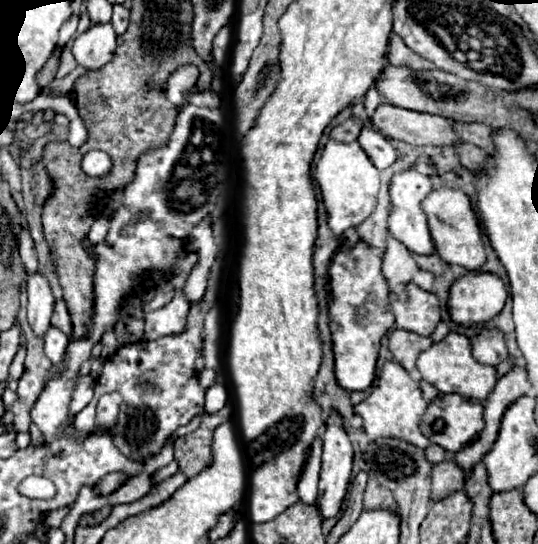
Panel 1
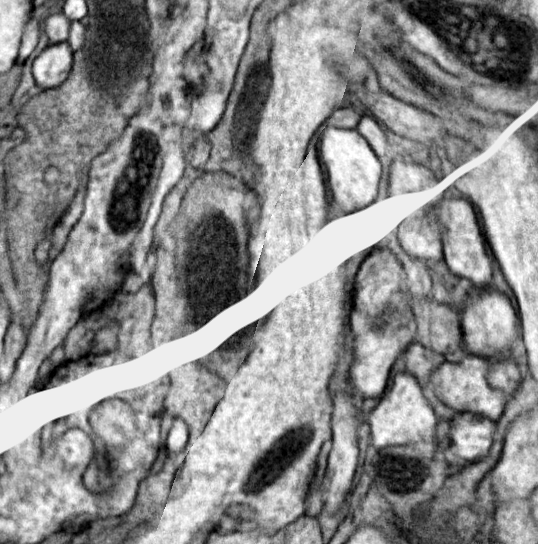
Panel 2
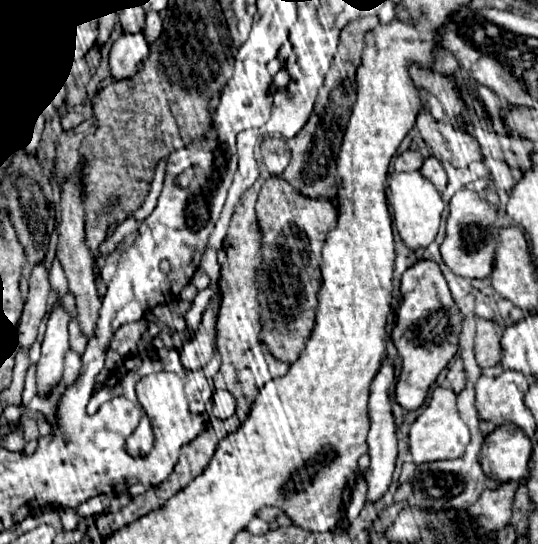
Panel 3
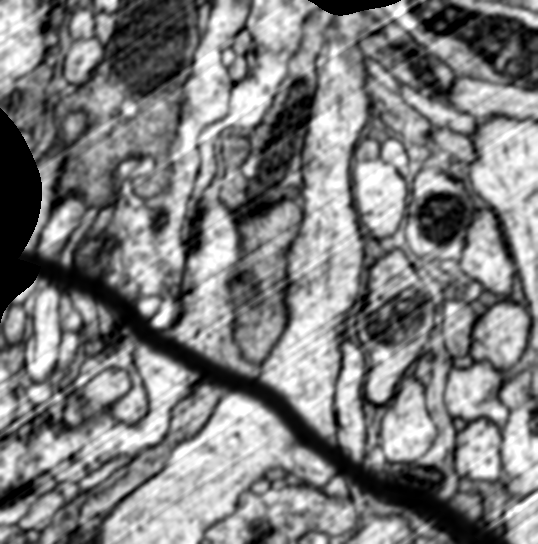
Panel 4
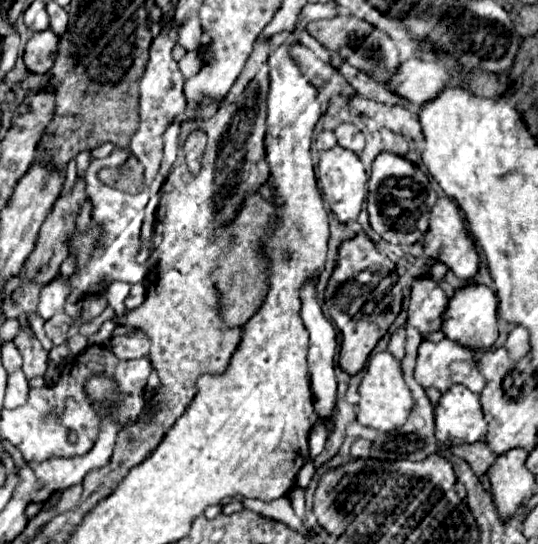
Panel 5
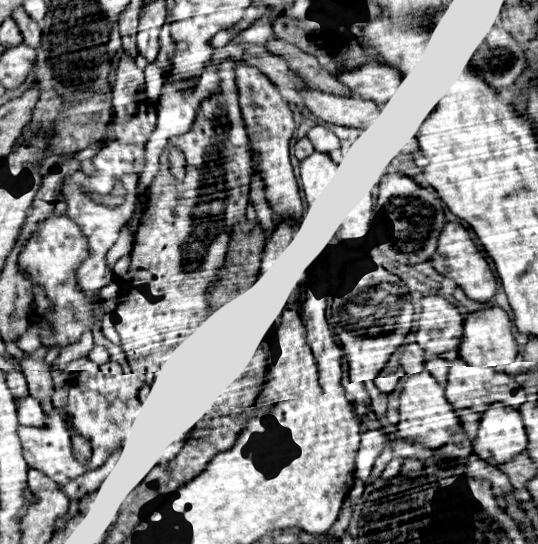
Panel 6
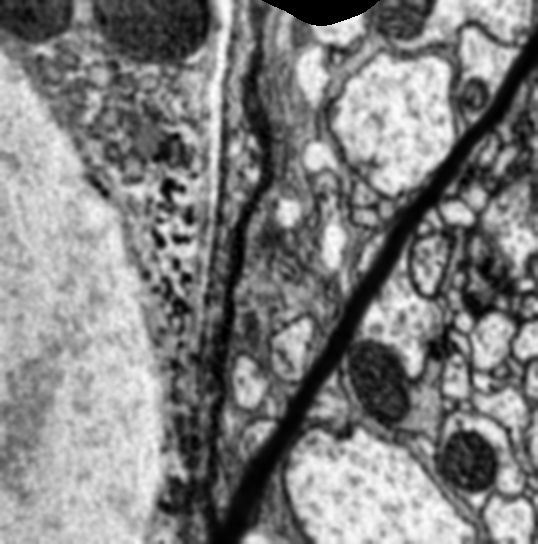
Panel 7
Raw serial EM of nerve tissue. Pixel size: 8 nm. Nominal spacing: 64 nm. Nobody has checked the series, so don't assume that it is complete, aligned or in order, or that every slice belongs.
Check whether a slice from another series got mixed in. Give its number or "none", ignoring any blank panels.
7

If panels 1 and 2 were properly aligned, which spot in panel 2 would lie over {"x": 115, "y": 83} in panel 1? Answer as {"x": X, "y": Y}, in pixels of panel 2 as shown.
{"x": 71, "y": 100}

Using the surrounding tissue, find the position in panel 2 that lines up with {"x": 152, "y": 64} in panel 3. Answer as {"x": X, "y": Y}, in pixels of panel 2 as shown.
{"x": 75, "y": 72}

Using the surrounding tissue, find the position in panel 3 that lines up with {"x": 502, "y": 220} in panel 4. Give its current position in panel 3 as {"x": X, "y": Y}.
{"x": 533, "y": 244}

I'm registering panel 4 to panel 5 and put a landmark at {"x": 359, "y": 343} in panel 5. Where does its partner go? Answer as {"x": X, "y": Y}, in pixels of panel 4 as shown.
{"x": 388, "y": 368}

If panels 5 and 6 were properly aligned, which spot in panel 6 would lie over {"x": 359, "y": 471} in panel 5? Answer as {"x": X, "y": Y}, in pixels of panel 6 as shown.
{"x": 404, "y": 496}

